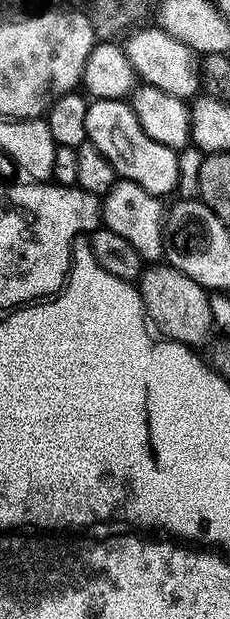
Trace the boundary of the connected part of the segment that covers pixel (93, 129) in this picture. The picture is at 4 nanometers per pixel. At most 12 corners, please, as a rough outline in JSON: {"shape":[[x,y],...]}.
{"shape":[[93,99],[86,140],[147,193],[178,190],[178,152],[125,99]]}

